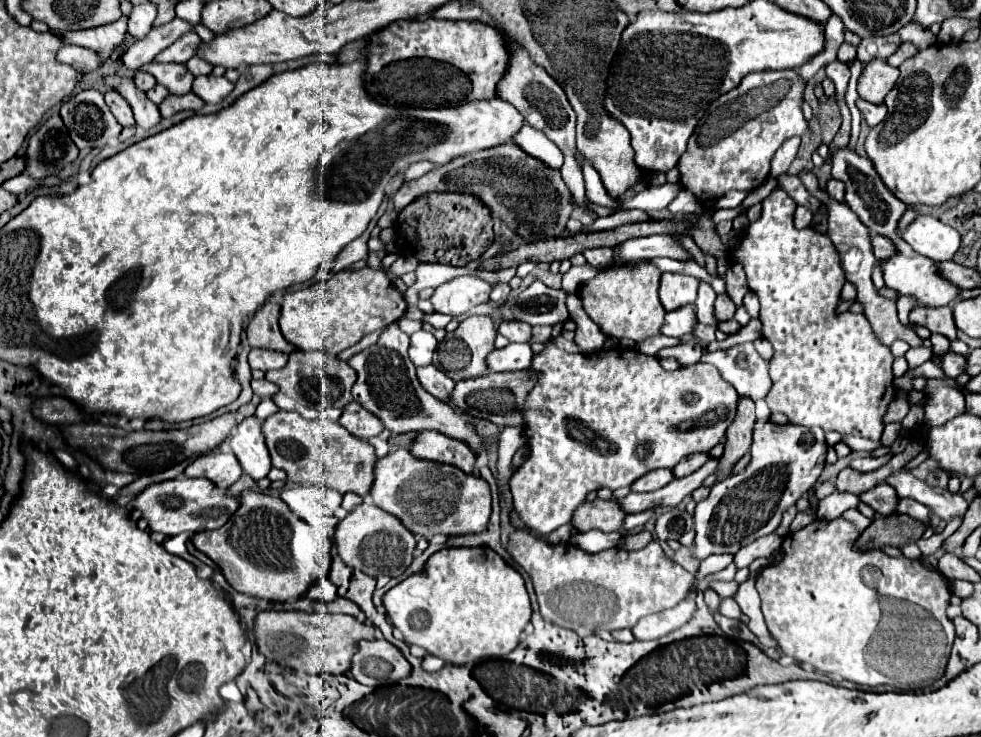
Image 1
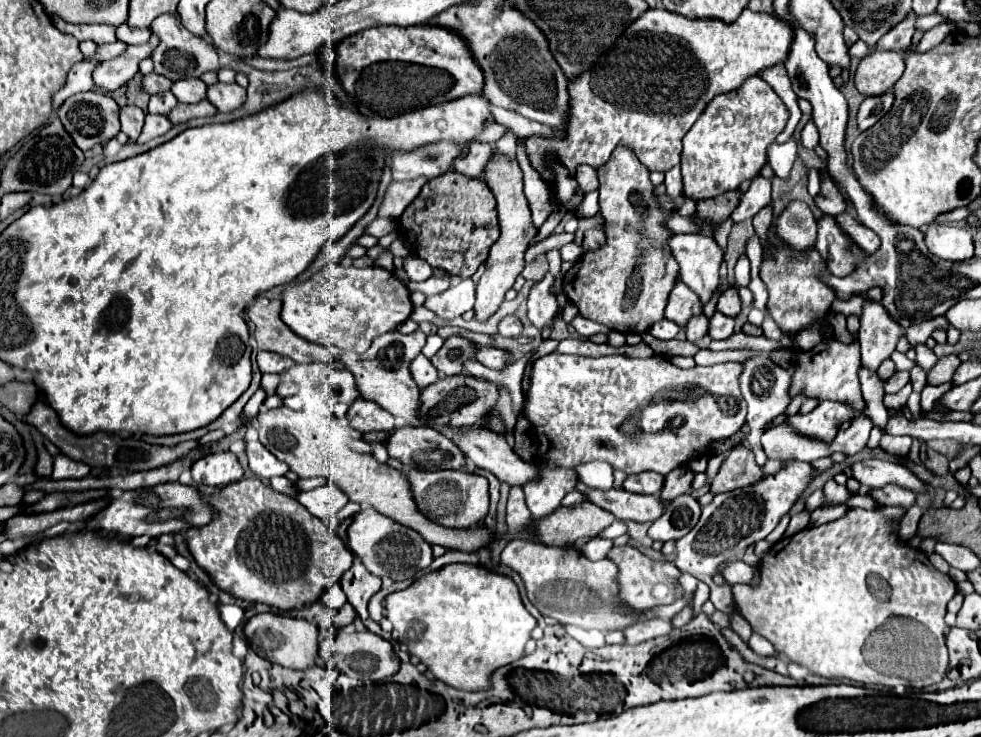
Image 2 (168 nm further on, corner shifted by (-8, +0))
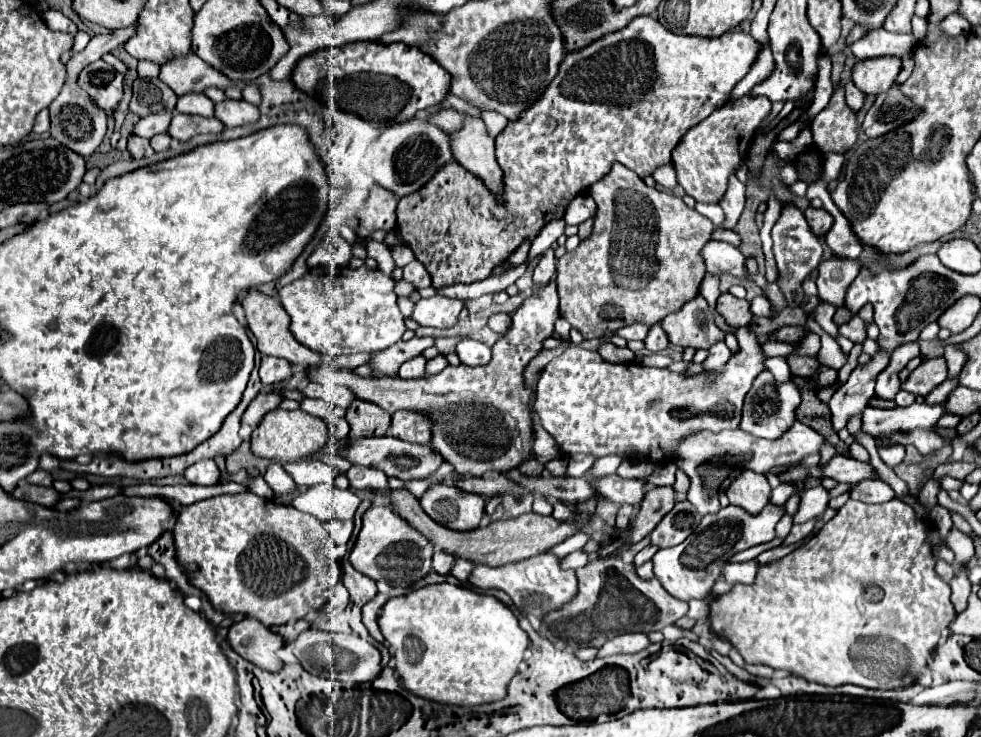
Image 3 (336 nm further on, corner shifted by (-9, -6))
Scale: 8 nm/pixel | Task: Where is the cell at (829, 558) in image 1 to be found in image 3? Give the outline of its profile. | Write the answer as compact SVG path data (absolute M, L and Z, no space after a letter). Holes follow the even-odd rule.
M900 498L884 504L848 500L810 542L776 562L760 566L754 584L738 584L732 592L714 598L710 606L712 630L718 636L728 638L748 664L768 664L776 670L782 668L824 686L856 684L886 688L888 682L882 684L880 680L868 680L854 664L850 664L850 648L858 636L884 634L904 644L918 666L924 666L924 658L928 658L940 640L942 608L944 628L948 628L956 616L950 602L950 586L938 578L934 562L936 558L926 542L926 522L916 518L914 510L906 502ZM858 584L880 586L884 598L880 602L866 600L866 588L858 588Z

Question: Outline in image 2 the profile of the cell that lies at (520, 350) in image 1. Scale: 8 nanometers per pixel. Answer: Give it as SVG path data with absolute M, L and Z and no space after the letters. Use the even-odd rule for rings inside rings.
M479 348L475 352L475 360L481 362L483 366L487 368L493 368L493 370L501 370L503 364L507 362L507 352L499 350L499 348Z

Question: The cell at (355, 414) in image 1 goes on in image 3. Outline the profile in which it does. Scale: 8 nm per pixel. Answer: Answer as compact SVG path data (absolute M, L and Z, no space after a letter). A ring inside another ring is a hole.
M354 400L354 404L346 412L346 420L350 424L350 440L370 438L370 436L384 436L388 434L392 416L366 400Z

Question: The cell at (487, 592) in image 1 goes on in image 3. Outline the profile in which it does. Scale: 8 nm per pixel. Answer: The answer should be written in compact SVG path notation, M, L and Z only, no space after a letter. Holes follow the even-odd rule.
M448 582L430 584L406 596L390 598L378 618L378 626L390 644L390 654L396 660L396 672L402 686L422 698L442 704L478 706L502 700L508 682L524 660L524 650L530 646L528 634L520 628L518 618L504 602Z

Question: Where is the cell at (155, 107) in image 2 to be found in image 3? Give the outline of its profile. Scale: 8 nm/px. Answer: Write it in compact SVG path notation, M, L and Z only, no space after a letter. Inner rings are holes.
M156 112L156 114L150 114L150 116L142 118L134 126L134 134L144 136L144 138L152 138L156 134L166 132L168 126L170 126L170 120L172 120L172 112Z

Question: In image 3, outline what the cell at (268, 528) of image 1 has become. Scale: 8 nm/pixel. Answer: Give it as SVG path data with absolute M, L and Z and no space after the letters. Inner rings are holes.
M252 492L222 494L200 500L178 514L174 526L176 556L190 582L200 588L216 610L226 614L246 614L258 618L266 626L280 626L306 618L310 610L320 610L334 594L334 586L342 580L344 568L336 544L322 524L294 506L264 500Z

